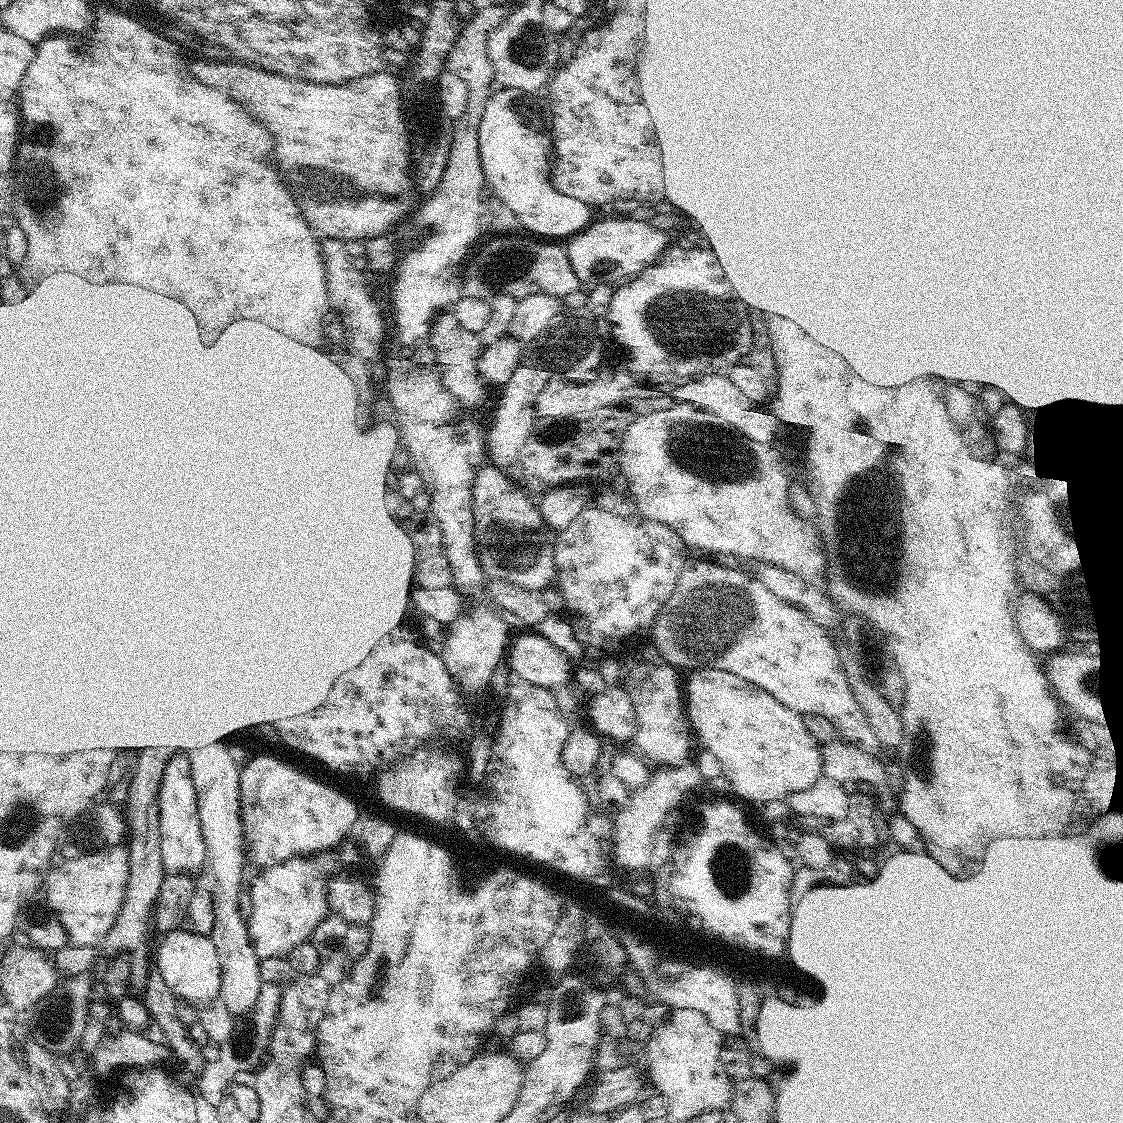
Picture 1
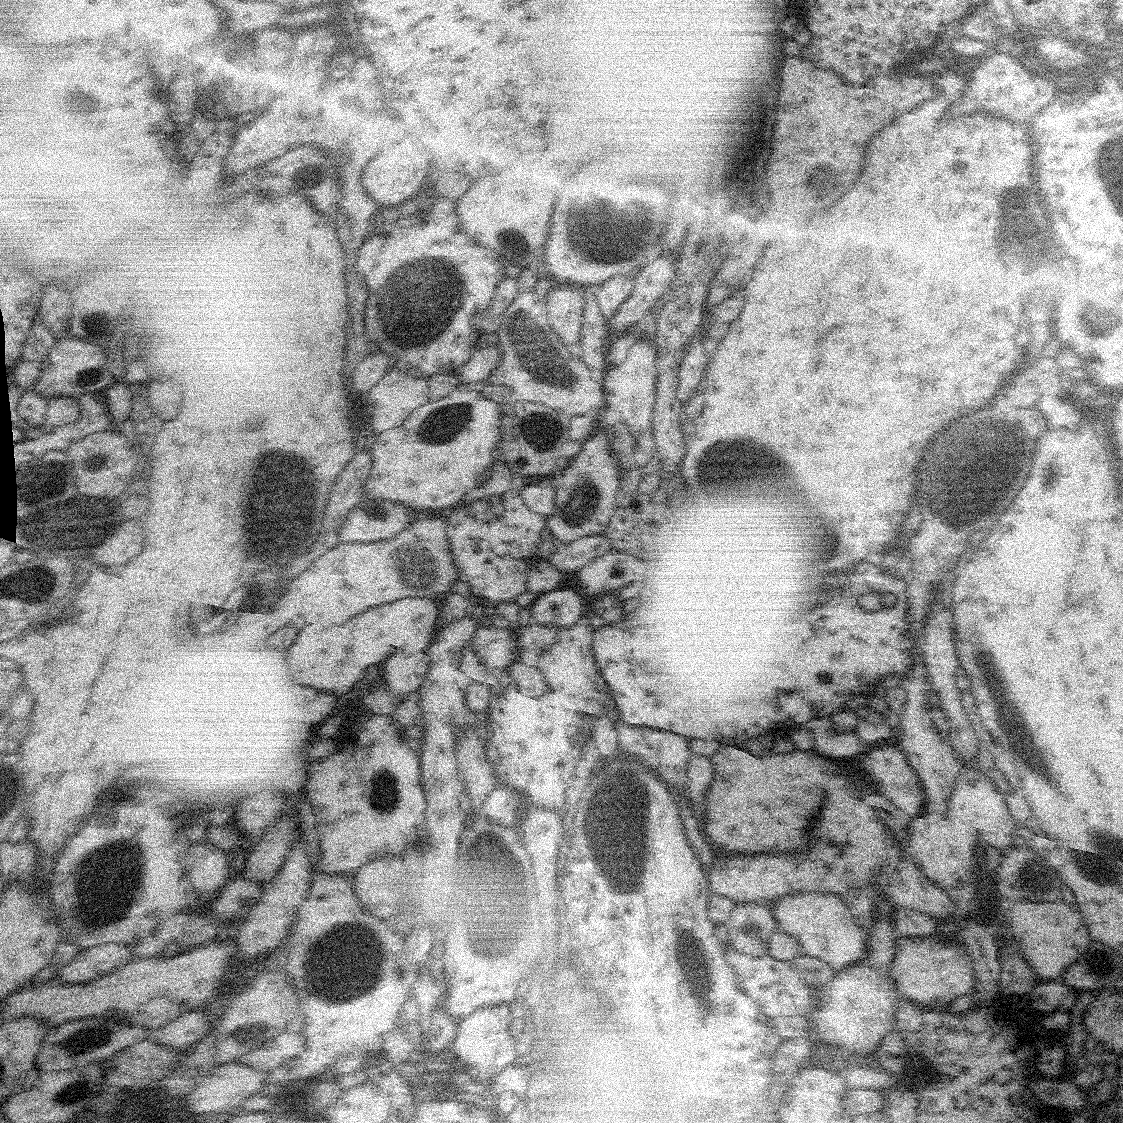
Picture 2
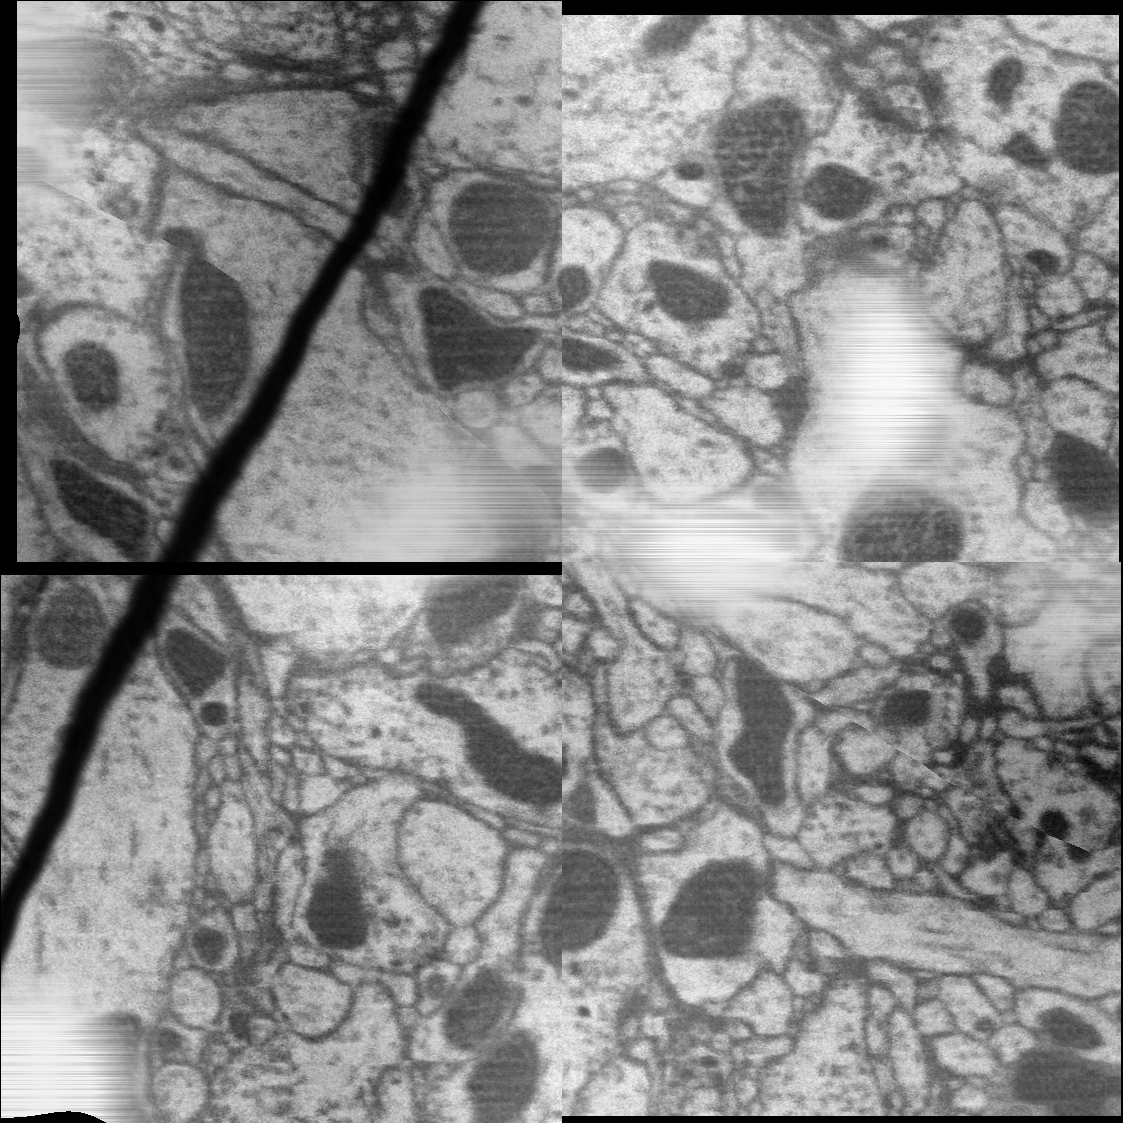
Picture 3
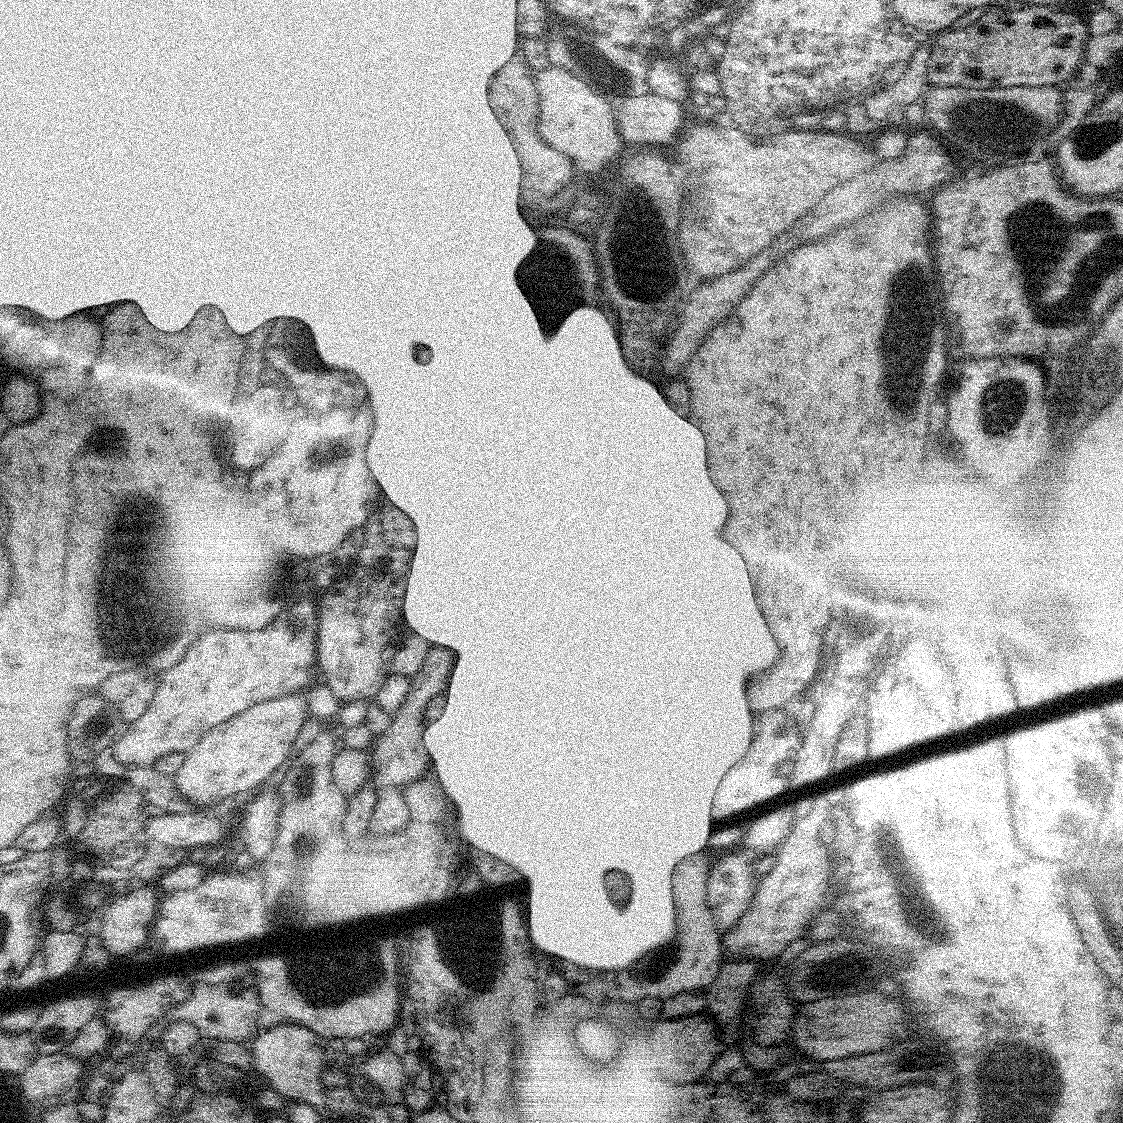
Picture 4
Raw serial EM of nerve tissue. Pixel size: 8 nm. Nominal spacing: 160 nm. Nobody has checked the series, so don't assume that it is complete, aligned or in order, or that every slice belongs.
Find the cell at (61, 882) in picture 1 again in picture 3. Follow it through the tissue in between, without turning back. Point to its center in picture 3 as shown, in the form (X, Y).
(196, 1000)

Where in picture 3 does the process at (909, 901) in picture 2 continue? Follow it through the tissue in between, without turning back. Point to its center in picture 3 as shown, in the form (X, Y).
(358, 907)

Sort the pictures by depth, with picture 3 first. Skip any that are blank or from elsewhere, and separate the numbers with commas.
3, 4, 2, 1

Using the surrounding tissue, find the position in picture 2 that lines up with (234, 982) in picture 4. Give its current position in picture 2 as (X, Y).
(438, 953)

